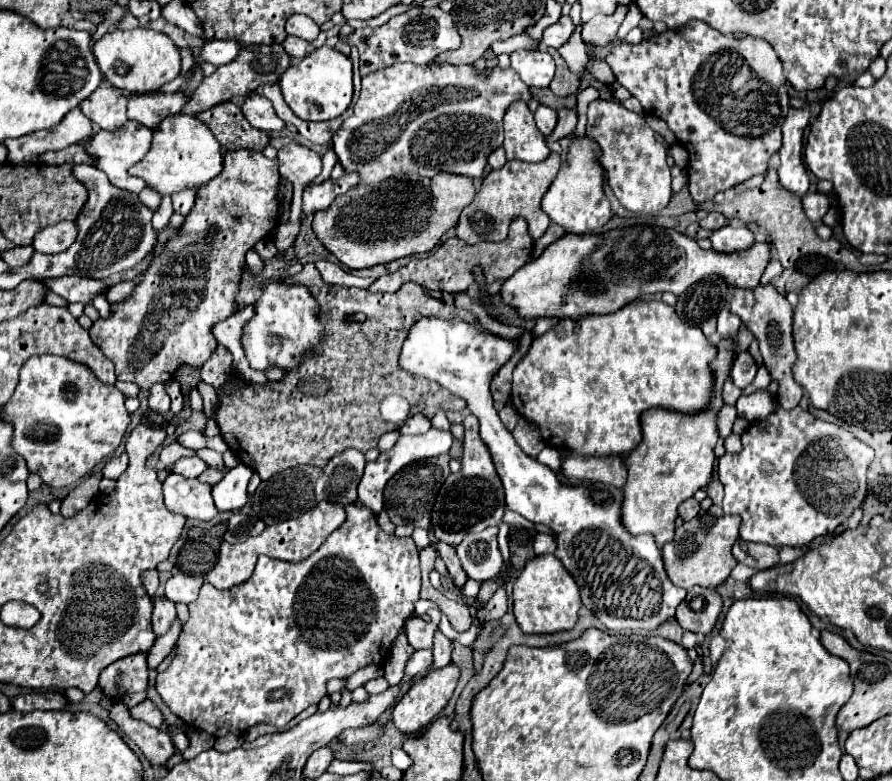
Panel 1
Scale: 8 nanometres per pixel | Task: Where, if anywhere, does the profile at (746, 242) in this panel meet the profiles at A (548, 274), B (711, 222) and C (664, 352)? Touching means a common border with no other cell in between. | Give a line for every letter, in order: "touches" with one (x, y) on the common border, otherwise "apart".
A: touches (733, 252)
B: touches (720, 227)
C: apart

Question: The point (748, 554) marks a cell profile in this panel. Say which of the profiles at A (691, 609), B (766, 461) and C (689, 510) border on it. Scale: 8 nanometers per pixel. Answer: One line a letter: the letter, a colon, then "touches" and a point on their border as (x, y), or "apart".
A: apart
B: touches (758, 542)
C: apart

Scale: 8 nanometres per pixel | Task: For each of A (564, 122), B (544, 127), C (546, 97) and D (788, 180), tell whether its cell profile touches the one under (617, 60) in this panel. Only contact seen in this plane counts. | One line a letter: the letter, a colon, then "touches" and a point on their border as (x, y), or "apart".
A: apart
B: apart
C: apart
D: touches (781, 130)

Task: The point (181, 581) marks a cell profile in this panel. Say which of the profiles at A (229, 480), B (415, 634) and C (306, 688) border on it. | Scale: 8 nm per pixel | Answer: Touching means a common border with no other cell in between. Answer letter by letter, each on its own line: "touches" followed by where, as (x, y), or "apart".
A: apart
B: apart
C: touches (198, 593)

